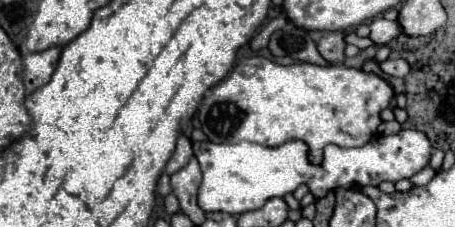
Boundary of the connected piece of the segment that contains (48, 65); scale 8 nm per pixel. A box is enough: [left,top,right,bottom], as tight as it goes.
[23,47,61,93]

